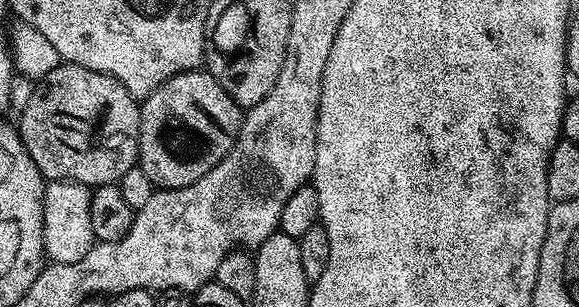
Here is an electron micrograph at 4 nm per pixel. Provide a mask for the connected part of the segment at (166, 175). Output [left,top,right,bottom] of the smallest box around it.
[138,69,242,189]

